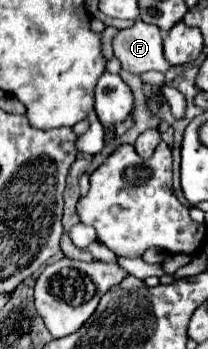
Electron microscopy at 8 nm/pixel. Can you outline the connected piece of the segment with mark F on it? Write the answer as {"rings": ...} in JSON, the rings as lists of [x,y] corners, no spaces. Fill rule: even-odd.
{"rings":[[[135,21],[133,27],[121,29],[113,39],[113,51],[121,67],[135,75],[151,69],[165,73],[169,69],[163,57],[161,29],[143,21]]]}

